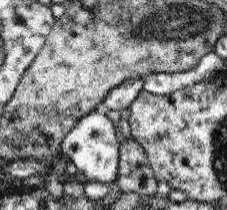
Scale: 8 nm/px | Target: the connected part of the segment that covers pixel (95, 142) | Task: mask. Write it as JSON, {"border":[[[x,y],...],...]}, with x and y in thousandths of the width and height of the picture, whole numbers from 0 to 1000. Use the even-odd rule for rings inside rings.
{"border":[[[441,514],[366,552],[264,686],[264,724],[313,748],[348,805],[352,843],[379,862],[507,876],[520,843],[529,681],[507,643],[507,581]]]}

